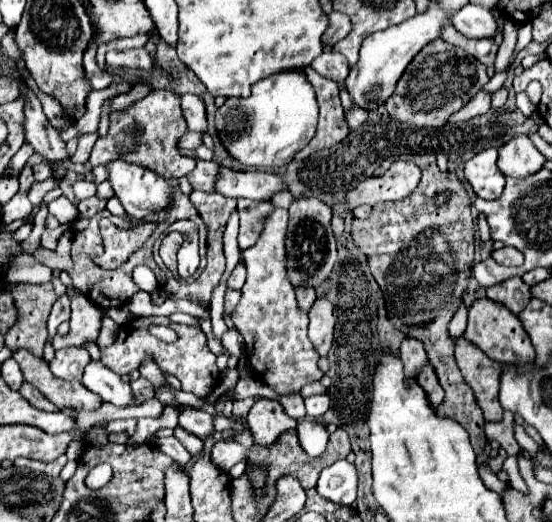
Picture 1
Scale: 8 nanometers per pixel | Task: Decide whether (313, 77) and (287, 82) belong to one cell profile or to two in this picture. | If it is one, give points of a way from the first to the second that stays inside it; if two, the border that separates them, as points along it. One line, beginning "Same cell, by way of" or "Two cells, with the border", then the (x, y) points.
Two cells, with the border (294, 160), (295, 155), (311, 142), (318, 125), (319, 106), (317, 98), (315, 97), (313, 86), (307, 81), (304, 70)

